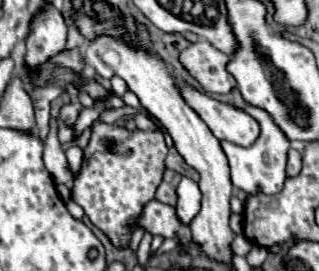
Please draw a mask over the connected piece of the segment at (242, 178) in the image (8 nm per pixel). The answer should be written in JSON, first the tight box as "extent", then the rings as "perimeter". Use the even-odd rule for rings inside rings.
{"extent":[220,106,290,194],"perimeter":[[[246,106],[244,112],[248,112],[252,118],[256,118],[260,122],[260,138],[244,148],[244,146],[236,146],[232,142],[226,142],[222,140],[220,146],[230,162],[230,178],[232,178],[232,184],[240,190],[244,190],[246,194],[276,194],[280,192],[284,180],[286,180],[286,152],[290,150],[290,142],[288,138],[280,132],[280,128],[274,124],[274,120],[260,108],[254,108],[254,106]]]}

